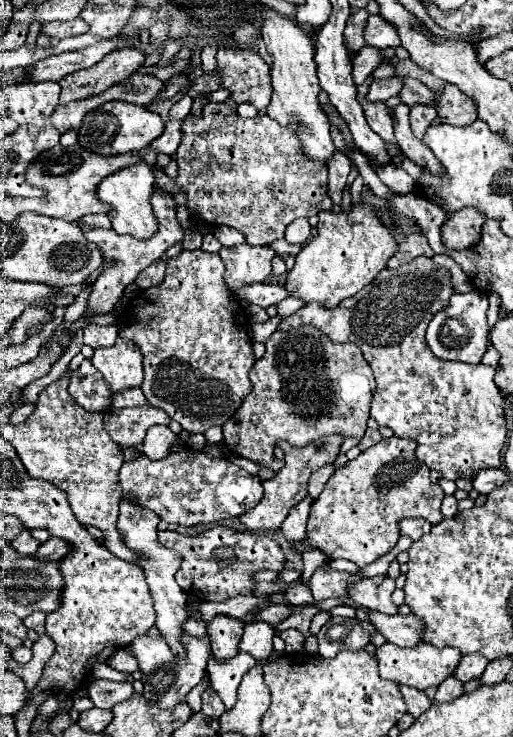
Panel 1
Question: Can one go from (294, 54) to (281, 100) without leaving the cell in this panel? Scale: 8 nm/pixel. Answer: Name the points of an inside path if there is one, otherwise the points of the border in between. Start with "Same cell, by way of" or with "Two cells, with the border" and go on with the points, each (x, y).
Same cell, by way of (286, 73)

